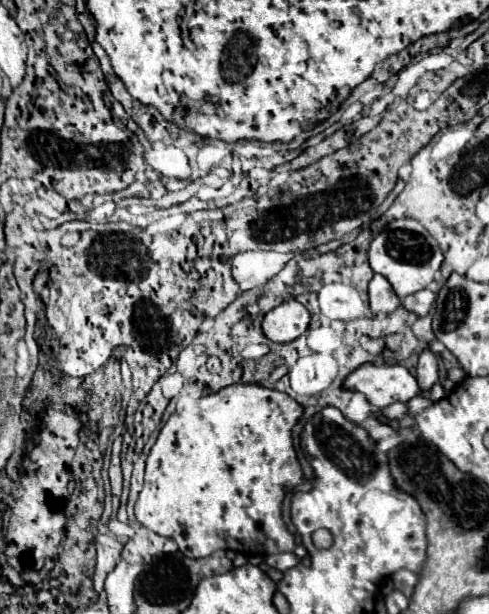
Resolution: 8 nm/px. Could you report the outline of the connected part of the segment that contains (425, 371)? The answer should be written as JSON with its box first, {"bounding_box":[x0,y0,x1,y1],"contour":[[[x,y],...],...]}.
{"bounding_box":[416,351,439,397],"contour":[[[422,351],[416,371],[418,371],[416,381],[418,381],[418,387],[420,387],[420,391],[422,391],[422,397],[430,397],[432,385],[436,385],[436,383],[439,382],[439,370],[436,355],[434,355],[432,351]]]}

